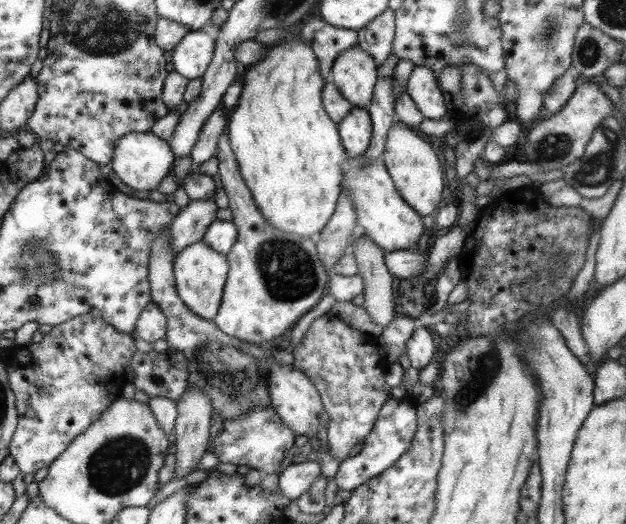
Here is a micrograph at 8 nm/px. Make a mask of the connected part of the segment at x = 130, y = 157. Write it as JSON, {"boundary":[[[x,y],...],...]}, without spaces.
{"boundary":[[[131,133],[128,136],[121,137],[121,140],[116,145],[115,156],[111,161],[111,167],[117,174],[117,177],[123,183],[136,191],[157,191],[159,183],[167,177],[173,161],[176,157],[173,154],[172,147],[167,141],[159,139],[156,134],[146,133]]]}

